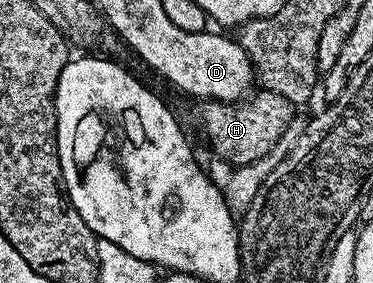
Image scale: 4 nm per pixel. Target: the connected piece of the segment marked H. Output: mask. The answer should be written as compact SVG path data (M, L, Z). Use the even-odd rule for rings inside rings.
M264 91L254 92L248 99L242 99L236 103L209 99L202 105L205 106L201 109L201 133L209 140L210 147L223 160L230 161L230 166L233 167L255 163L259 159L270 156L274 152L273 148L276 147L277 140L284 135L285 128L288 127L289 120L292 119L293 112L295 112L295 106L283 96Z

